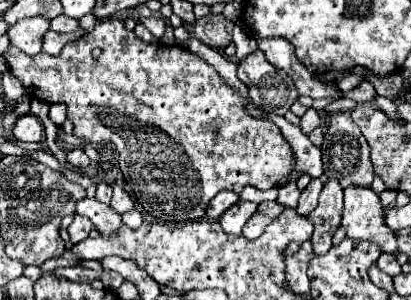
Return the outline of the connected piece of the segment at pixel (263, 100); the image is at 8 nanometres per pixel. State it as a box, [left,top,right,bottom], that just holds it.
[237,50,299,116]

